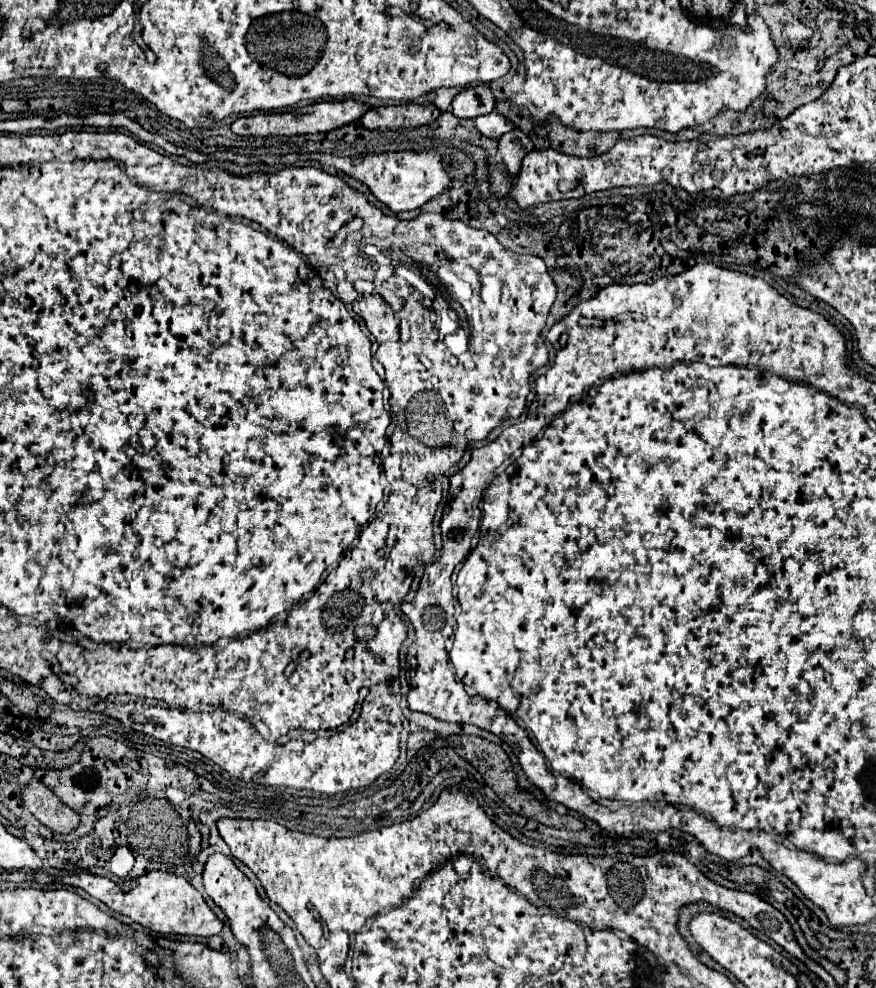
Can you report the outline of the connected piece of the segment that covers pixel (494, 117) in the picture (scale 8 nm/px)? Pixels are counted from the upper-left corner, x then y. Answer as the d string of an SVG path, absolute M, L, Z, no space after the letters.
M488 113L488 115L480 115L476 117L476 127L480 133L484 133L486 137L502 137L504 133L514 129L514 123L508 121L504 115L500 113Z

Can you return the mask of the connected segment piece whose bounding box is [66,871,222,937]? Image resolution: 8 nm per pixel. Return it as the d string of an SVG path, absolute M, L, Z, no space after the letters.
M150 871L142 877L130 879L128 887L118 885L106 877L80 873L70 875L68 885L80 887L86 893L90 893L94 899L106 903L112 911L122 913L130 917L132 921L140 923L142 927L160 933L160 935L194 935L194 937L210 937L218 935L222 931L222 921L214 915L214 911L208 907L204 897L188 883L186 877L174 875L168 871Z

